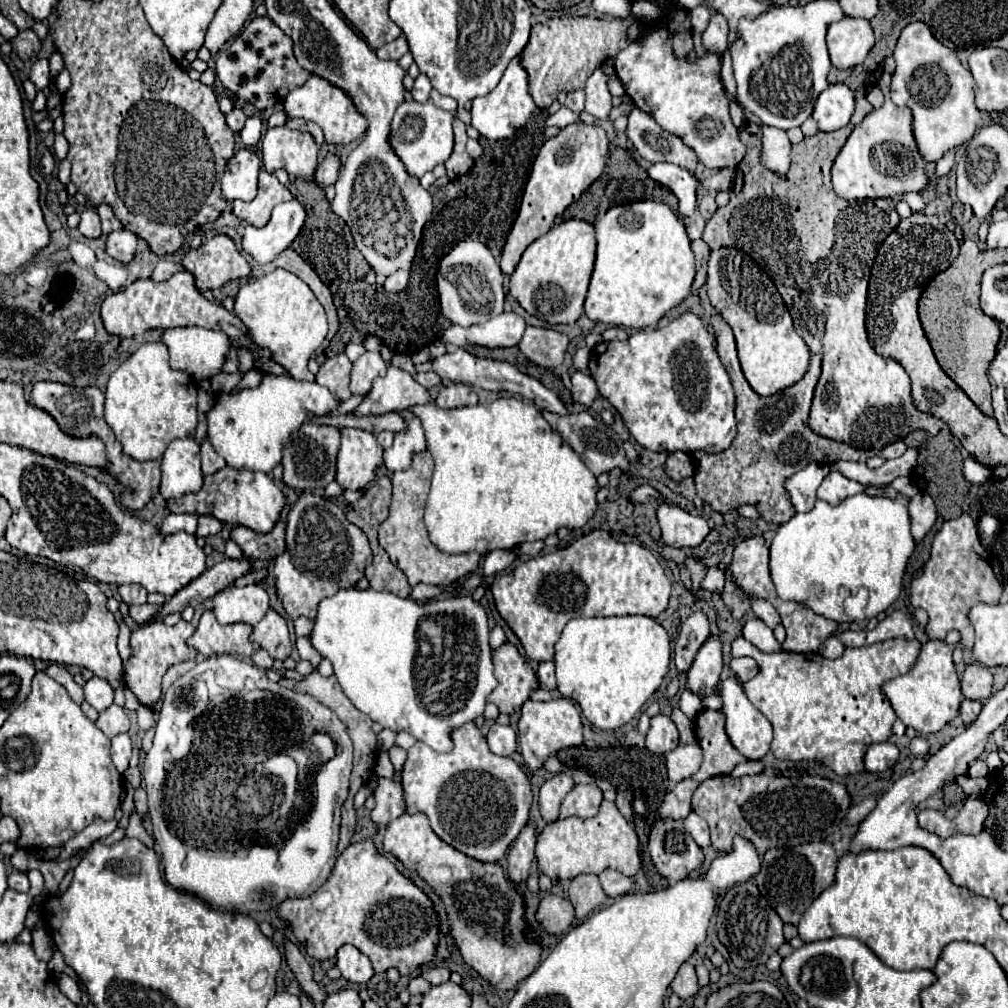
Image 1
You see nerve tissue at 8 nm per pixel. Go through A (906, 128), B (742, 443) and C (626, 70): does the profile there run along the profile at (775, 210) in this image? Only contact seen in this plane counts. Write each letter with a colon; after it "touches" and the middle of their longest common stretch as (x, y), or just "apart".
A: touches (834, 161)
B: touches (809, 413)
C: touches (745, 148)

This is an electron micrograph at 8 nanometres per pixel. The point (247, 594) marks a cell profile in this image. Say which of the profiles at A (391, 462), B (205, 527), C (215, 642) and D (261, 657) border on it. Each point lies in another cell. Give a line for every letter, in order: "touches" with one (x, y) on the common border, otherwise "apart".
A: apart
B: apart
C: touches (229, 623)
D: apart

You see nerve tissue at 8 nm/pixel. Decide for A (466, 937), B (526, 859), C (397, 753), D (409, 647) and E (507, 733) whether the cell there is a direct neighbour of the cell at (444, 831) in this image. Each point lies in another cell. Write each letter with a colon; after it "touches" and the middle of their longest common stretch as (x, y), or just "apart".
A: touches (447, 842)
B: touches (516, 838)
C: touches (404, 761)
D: touches (451, 739)
E: touches (491, 750)

